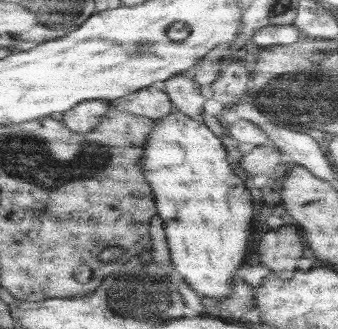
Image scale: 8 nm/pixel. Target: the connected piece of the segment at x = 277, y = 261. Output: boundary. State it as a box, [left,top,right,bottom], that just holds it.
[259,226,303,280]

